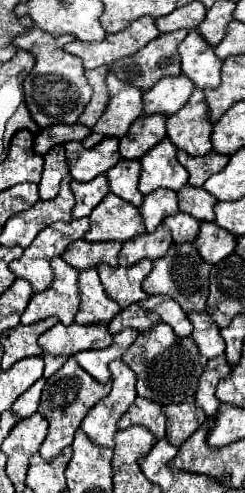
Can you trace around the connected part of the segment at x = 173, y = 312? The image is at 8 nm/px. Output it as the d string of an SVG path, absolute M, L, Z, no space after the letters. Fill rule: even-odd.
M149 296L147 300L141 300L139 304L151 312L157 312L161 316L161 320L175 330L177 336L191 336L193 326L189 322L187 314L181 310L181 306L175 300L171 300L167 296Z

